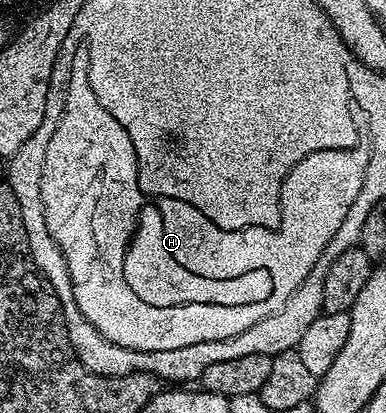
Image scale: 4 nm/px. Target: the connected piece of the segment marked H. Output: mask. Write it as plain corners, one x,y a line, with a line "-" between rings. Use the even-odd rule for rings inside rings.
80,46
77,54
73,54
73,70
69,78
69,86
67,87
67,97
65,98
65,108
61,114
61,118
57,122
57,130
53,130
53,136
49,138
49,142
45,146
45,164
41,166
41,206
45,212
45,226
49,228
49,234
53,238
53,242
57,244
63,257
65,258
65,266
69,270
69,278
73,286
73,298
77,302
77,310
81,310
81,314
85,314
87,321
100,332
109,342
113,342
117,346
125,346
129,350
177,350
177,346
193,346
193,342
207,342
208,340
224,340
225,338
233,338
237,334
241,334
241,330
249,330
249,326
253,326
257,322
261,322
261,318
265,318
269,314
273,314
279,308
283,307
283,303
293,295
297,290
297,286
301,286
301,282
305,280
307,275
311,273
313,266
317,261
324,259
325,253
330,249
333,234
337,234
337,230
341,226
341,222
345,220
349,212
349,206
353,206
353,202
357,196
357,190
361,190
361,182
363,181
363,169
365,167
365,152
362,147
342,148
341,150
317,150
313,154
309,154
309,158
301,158
301,162
297,162
297,166
293,166
293,170
289,170
287,176
282,177
281,183
277,188
277,203
279,205
279,222
277,230
270,228
236,228
228,226
222,228
219,224
214,224
210,220
208,213
201,208
189,206
189,202
181,202
173,198
149,198
146,192
141,190
141,186
135,188
139,183
139,159
135,153
133,142
129,142
129,134
125,134
125,126
121,126
121,122
117,122
117,118
113,118
113,114
109,114
109,110
105,110
105,106
101,106
101,102
97,102
97,94
93,94
93,86
89,86
89,78
87,77
87,67
89,66
89,50
86,46
-
131,258
137,258
137,270
131,272
131,268
127,264
131,264

